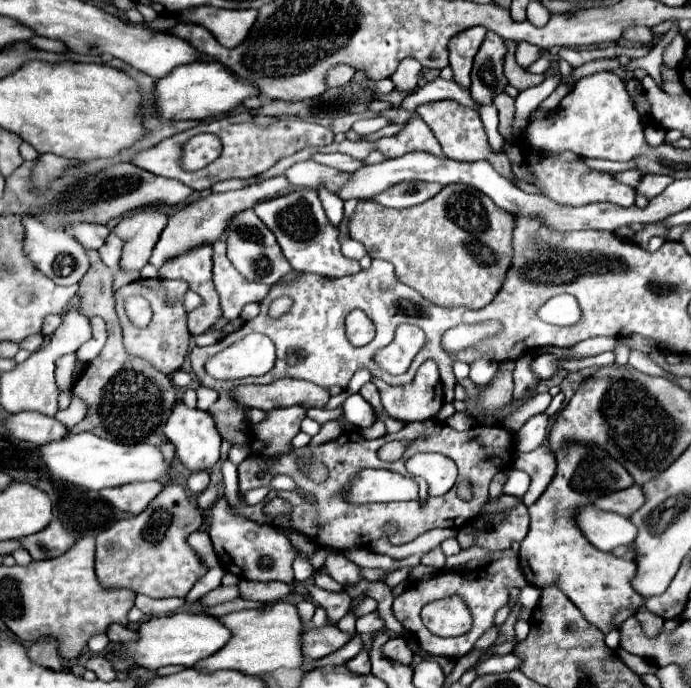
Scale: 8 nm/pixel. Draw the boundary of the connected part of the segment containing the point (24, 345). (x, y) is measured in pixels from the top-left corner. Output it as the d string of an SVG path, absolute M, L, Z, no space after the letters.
M42 334L32 335L25 338L19 346L21 349L28 350L30 352L35 352L42 347L44 342L44 336Z

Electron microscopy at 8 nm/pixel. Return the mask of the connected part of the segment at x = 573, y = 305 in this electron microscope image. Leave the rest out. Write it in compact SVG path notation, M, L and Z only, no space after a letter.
M557 295L557 297L549 299L539 309L539 317L543 317L543 321L553 323L553 325L571 327L571 325L577 325L581 321L581 307L575 301L575 297L571 297L571 295Z

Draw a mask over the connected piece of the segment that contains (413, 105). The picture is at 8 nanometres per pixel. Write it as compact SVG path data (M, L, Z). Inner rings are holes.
M435 79L427 85L423 85L421 89L413 91L411 95L407 95L401 103L401 109L407 109L407 111L415 111L421 103L429 103L429 101L439 101L439 99L453 99L465 107L477 107L477 103L471 99L469 91L459 87L459 83L455 83L453 79L447 81L447 79Z

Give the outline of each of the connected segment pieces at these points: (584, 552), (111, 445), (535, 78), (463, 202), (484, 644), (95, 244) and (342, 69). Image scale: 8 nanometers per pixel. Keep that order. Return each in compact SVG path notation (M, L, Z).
M569 445L559 451L557 473L543 497L529 507L531 529L521 543L519 561L527 573L527 579L535 587L557 583L559 589L581 609L583 617L595 625L601 633L619 629L625 619L637 613L643 605L643 597L635 593L631 581L635 577L635 561L619 559L611 553L595 549L579 533L573 515L577 507L593 503L597 497L625 489L633 485L633 477L613 461L607 453L595 447Z
M67 433L63 439L39 447L41 461L55 479L71 485L101 491L105 487L119 487L133 481L153 481L167 473L169 465L153 445L119 445L115 441L101 439L93 433Z
M507 41L507 57L505 57L505 67L503 67L503 73L509 81L509 85L513 85L517 91L525 91L533 85L539 85L545 74L531 74L527 73L523 67L519 67L513 59L513 53L515 53L515 43L513 41Z
M451 183L429 201L407 209L389 209L373 201L359 201L355 213L349 219L349 233L351 239L363 243L371 259L393 263L397 279L419 291L425 299L443 307L463 305L481 309L491 303L509 269L513 223L513 215L505 209L499 209L479 189L467 187L463 183Z
M491 627L491 629L487 630L475 643L474 648L476 649L487 649L489 648L498 637L498 629L495 627Z
M73 225L71 229L73 237L77 237L77 241L85 247L85 249L99 249L105 243L105 237L109 233L109 227L105 225Z
M339 65L339 67L331 69L331 73L327 75L327 85L329 85L329 87L345 85L345 83L351 81L353 73L355 73L355 69L351 69L351 67L347 67L347 65Z

